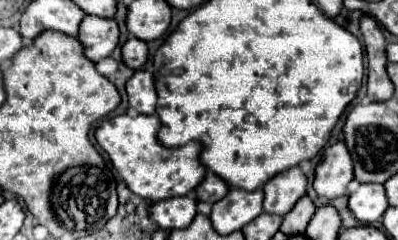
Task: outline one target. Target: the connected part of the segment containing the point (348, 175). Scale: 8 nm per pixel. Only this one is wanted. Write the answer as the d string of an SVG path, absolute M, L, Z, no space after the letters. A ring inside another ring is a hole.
M345 142L325 148L321 162L315 168L313 188L319 196L333 200L335 194L343 196L353 180L353 160ZM331 194L331 196L329 196Z

